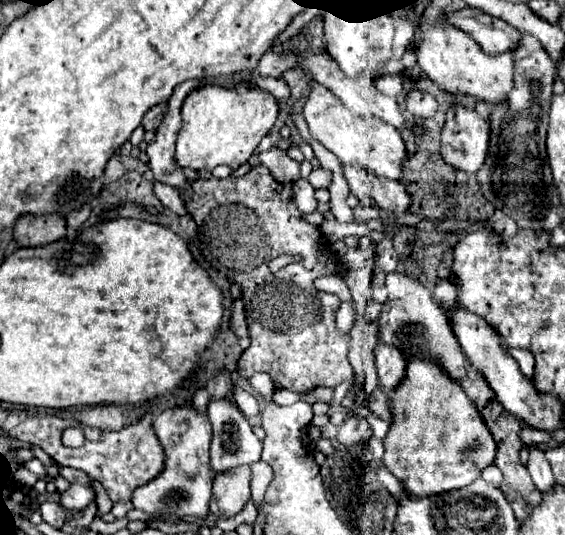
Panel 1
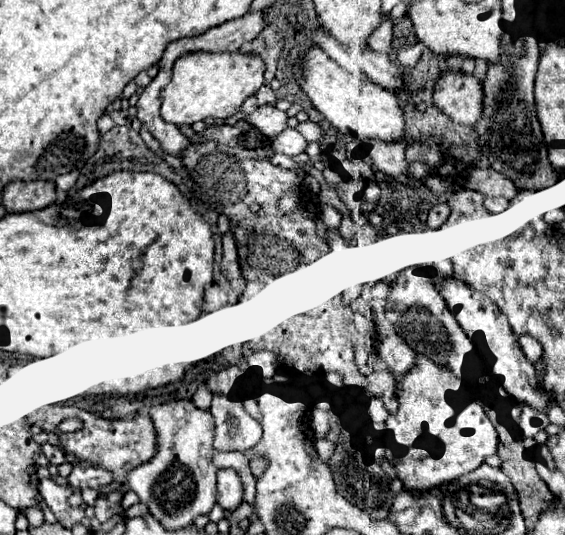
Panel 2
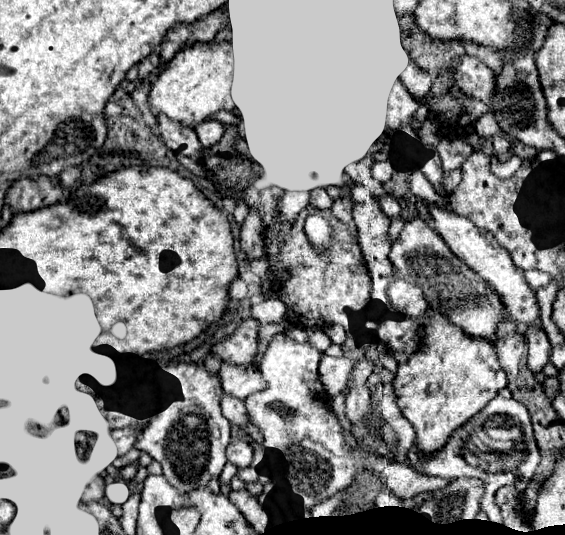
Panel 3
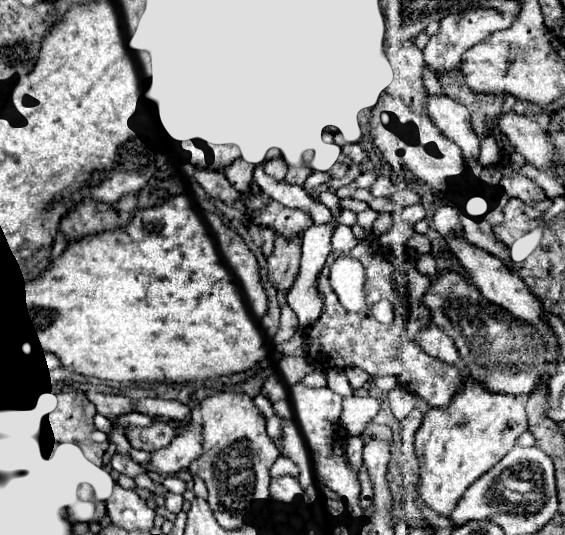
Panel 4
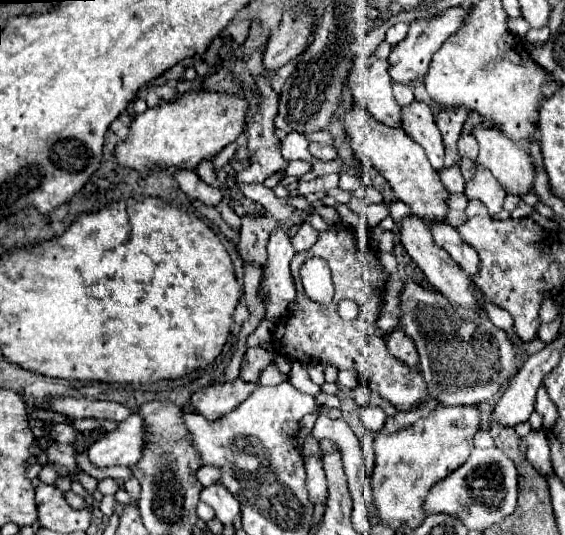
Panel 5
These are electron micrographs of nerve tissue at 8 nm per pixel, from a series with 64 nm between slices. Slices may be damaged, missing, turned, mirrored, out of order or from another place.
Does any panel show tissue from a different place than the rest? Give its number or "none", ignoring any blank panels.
none

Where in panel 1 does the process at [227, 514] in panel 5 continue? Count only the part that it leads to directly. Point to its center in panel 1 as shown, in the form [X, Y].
[231, 491]

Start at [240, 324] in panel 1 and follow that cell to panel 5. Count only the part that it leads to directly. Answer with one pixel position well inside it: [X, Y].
[255, 228]

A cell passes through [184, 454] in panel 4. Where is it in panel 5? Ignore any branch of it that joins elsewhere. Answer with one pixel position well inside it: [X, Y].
[124, 447]

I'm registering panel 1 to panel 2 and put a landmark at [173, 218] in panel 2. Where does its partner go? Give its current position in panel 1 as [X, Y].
[187, 275]

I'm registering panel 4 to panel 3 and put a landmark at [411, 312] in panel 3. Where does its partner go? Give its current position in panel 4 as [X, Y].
[438, 355]

